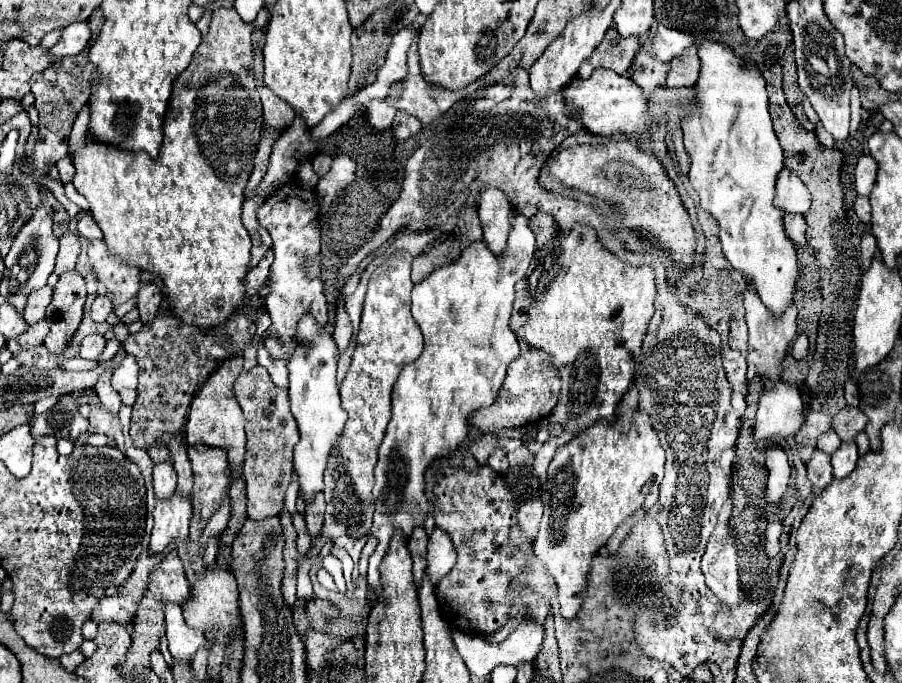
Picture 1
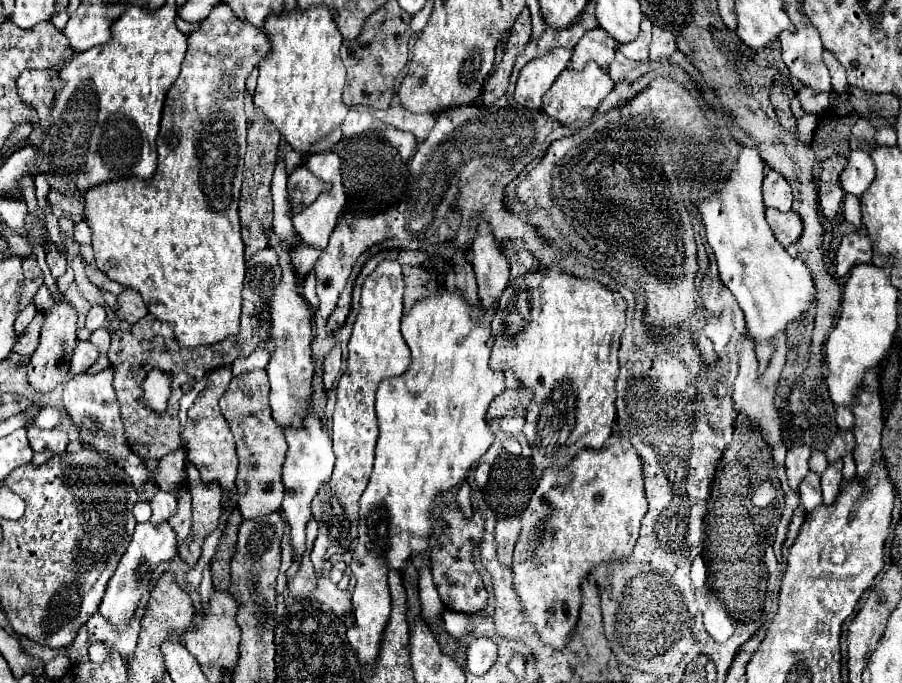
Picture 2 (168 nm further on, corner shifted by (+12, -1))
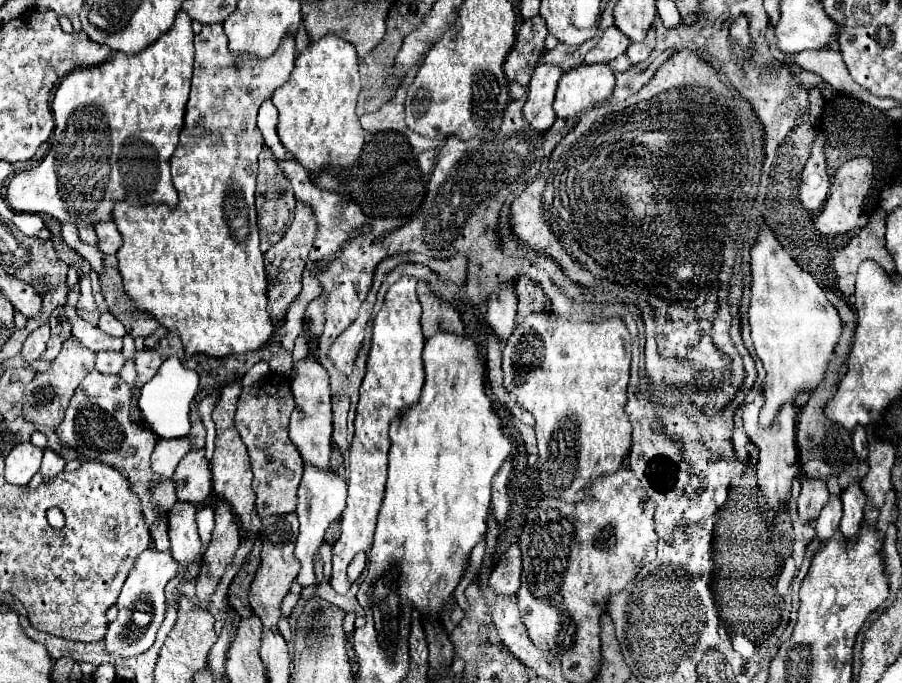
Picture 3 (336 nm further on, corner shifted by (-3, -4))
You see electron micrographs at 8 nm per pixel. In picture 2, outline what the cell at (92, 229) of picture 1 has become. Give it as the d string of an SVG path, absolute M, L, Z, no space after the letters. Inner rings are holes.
M82 220L82 222L78 222L76 226L74 226L74 240L76 242L80 242L80 244L90 244L90 228L88 228L88 224Z

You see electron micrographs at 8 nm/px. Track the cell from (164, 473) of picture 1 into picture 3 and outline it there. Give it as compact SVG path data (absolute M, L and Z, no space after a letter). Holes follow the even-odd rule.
M177 501L169 511L169 539L171 553L181 567L189 567L195 561L201 561L203 551L197 535L195 523L195 505Z

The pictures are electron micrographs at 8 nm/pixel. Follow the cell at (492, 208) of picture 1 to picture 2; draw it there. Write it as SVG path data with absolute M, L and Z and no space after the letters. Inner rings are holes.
M480 222L470 256L478 280L478 298L488 308L500 298L510 276L508 258L502 254L488 222Z

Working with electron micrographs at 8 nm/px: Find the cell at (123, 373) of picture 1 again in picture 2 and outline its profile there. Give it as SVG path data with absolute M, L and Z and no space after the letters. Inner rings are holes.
M108 366L102 372L94 376L78 374L74 380L70 380L62 394L64 408L68 410L70 418L80 430L80 440L84 444L90 444L96 452L108 454L114 460L124 460L128 450L128 440L124 438L124 426L120 422L120 404L114 390L114 368Z

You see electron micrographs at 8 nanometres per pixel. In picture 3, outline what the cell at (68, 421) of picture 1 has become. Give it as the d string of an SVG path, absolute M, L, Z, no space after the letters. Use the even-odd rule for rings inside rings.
M45 449L43 463L41 463L41 469L39 469L39 473L43 475L43 479L49 481L49 479L57 477L57 475L63 471L63 467L65 467L63 457L59 457L57 453L53 453L51 449Z

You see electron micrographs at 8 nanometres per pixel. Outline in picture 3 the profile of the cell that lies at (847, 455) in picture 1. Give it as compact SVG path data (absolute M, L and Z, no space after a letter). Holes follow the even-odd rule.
M853 483L851 487L847 487L841 493L841 501L843 501L843 519L841 519L841 533L847 539L853 539L859 529L861 529L861 521L863 521L863 507L865 507L865 493L861 491L859 483Z

